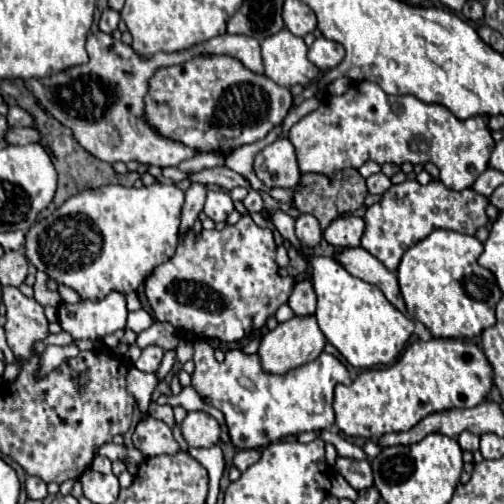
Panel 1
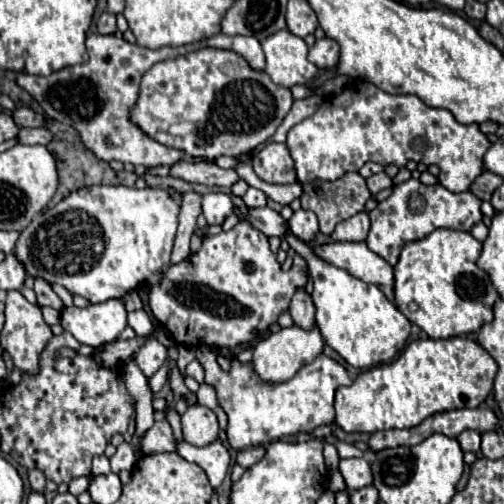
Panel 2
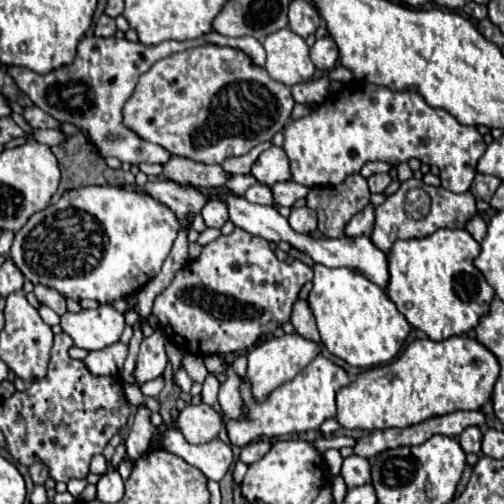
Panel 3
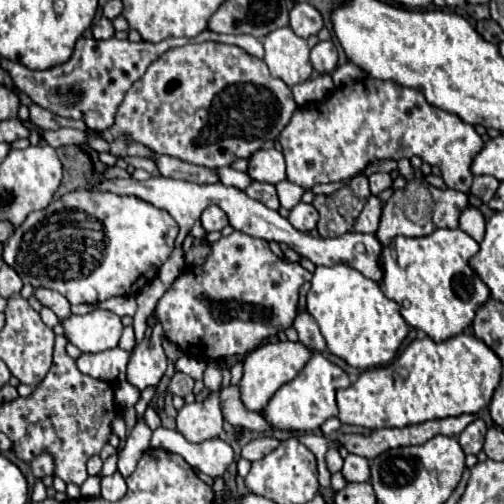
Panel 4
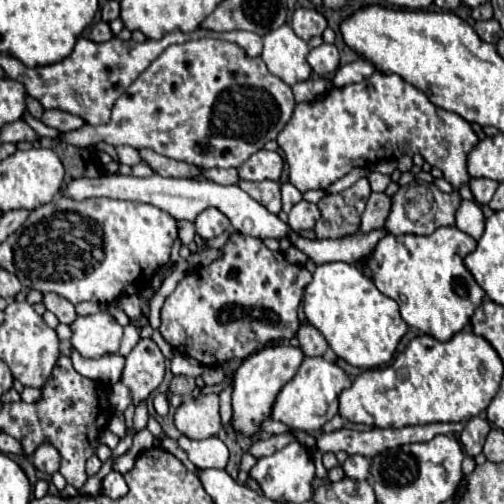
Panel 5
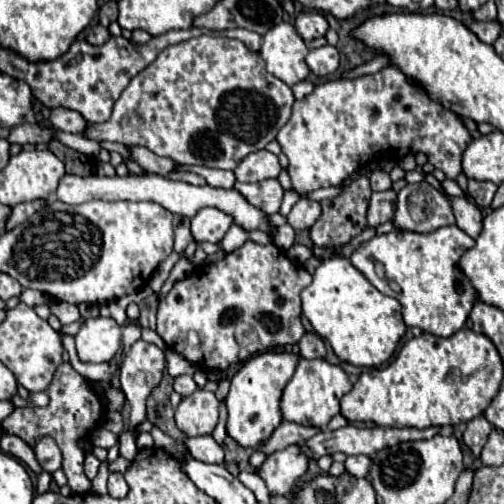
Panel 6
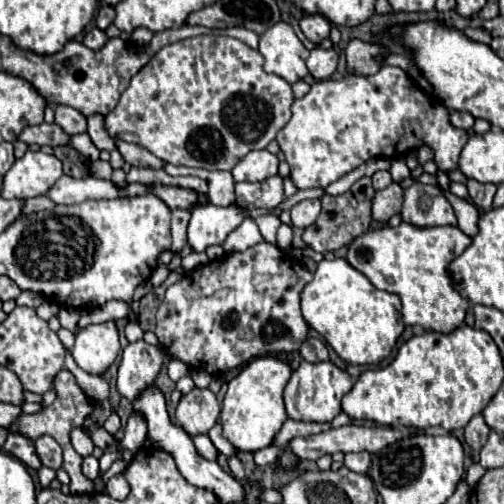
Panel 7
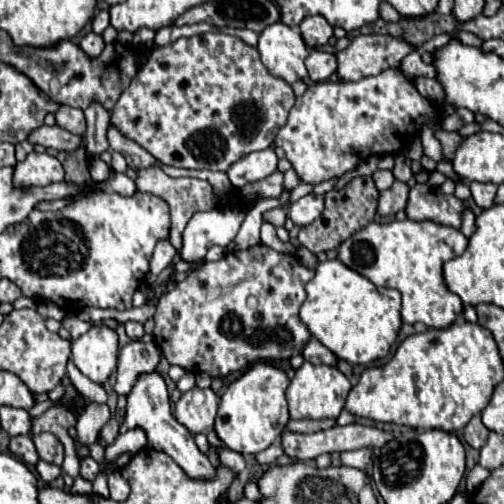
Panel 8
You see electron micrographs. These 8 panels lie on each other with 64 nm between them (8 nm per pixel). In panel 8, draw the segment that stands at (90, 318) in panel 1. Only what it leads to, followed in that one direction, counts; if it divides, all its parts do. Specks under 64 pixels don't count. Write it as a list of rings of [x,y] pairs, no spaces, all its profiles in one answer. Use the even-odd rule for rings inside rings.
[[[92,326],[72,342],[72,362],[96,384],[104,384],[116,370],[118,336],[108,326]]]

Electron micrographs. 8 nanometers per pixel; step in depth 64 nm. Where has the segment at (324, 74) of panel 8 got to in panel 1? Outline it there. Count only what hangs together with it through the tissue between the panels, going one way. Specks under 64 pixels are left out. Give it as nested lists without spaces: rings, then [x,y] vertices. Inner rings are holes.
[[[324,36],[316,38],[314,44],[308,48],[308,60],[316,64],[322,72],[338,66],[344,58],[344,48],[332,40],[326,40]]]

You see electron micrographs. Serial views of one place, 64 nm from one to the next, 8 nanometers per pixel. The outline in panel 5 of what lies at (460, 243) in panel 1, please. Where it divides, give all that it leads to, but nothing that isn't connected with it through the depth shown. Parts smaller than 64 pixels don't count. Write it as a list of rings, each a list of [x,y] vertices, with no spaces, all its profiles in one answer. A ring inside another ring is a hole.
[[[456,226],[438,228],[428,236],[402,234],[398,240],[394,234],[388,234],[370,252],[366,264],[360,262],[358,268],[382,294],[398,302],[400,314],[408,326],[444,342],[470,322],[474,308],[484,300],[484,290],[476,284],[462,262],[474,248],[476,240]]]

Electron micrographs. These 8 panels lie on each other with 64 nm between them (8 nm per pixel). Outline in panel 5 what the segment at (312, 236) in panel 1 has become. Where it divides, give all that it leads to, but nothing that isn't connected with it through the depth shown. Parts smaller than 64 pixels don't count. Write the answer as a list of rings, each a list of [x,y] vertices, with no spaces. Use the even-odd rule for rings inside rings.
[[[302,200],[302,202],[298,202],[290,210],[290,214],[288,214],[288,226],[292,230],[296,230],[296,232],[300,232],[300,230],[312,230],[314,224],[318,222],[318,218],[320,218],[318,206]]]

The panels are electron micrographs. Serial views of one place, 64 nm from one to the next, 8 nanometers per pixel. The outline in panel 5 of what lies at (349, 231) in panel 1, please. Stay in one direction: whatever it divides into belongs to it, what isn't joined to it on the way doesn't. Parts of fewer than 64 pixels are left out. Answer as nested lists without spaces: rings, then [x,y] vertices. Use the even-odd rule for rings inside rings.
[[[372,192],[368,202],[366,202],[366,210],[362,214],[362,226],[360,226],[362,232],[370,232],[370,230],[376,230],[376,228],[382,228],[386,224],[390,208],[392,208],[392,198],[388,194]]]

